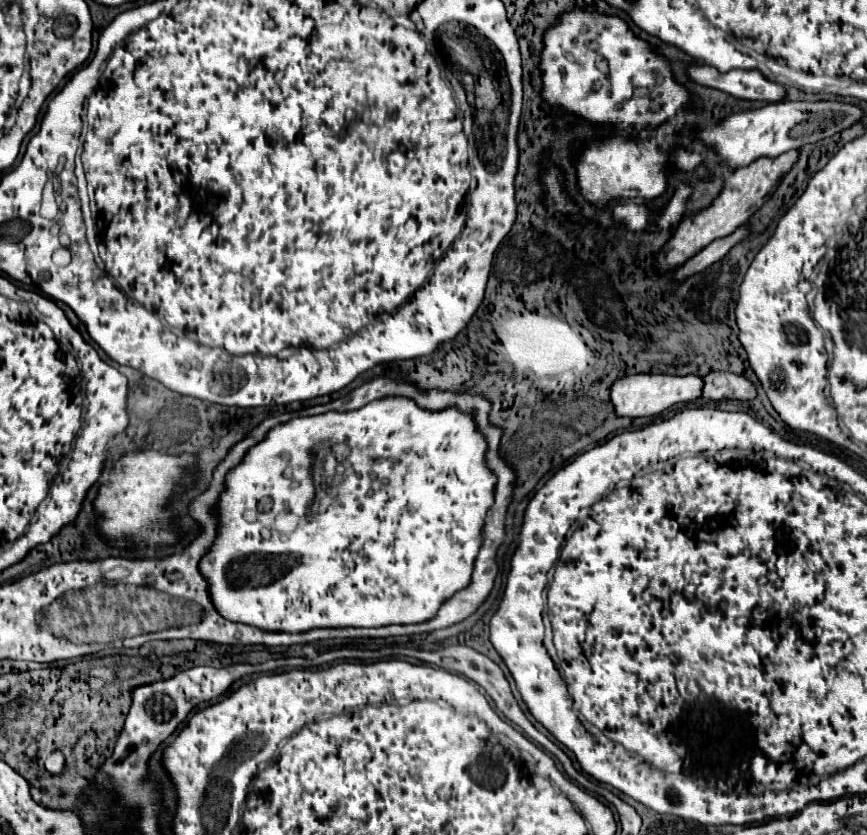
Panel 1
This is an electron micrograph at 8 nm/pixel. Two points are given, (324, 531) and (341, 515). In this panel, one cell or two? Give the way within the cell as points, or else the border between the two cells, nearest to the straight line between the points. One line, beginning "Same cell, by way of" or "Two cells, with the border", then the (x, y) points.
Same cell, by way of (326, 531)

